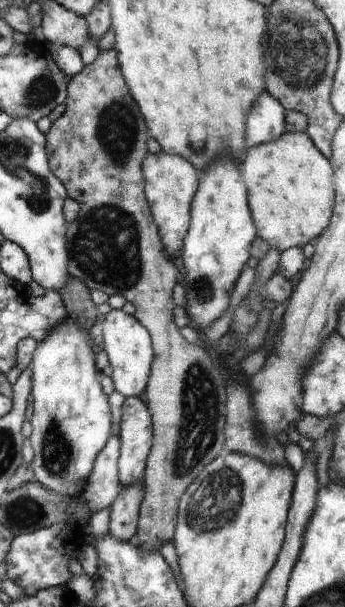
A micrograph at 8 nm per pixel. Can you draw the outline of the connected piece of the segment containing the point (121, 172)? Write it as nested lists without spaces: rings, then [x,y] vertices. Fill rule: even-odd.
[[[113,44],[108,50],[99,50],[97,58],[93,63],[85,65],[85,68],[81,70],[80,74],[76,74],[70,80],[69,92],[66,96],[65,111],[55,120],[51,128],[46,134],[46,142],[49,144],[49,165],[50,169],[54,171],[58,179],[66,186],[66,190],[69,192],[69,197],[79,202],[79,214],[77,218],[67,224],[67,244],[70,252],[70,272],[71,276],[78,278],[87,288],[91,290],[101,290],[108,296],[113,294],[122,294],[127,302],[131,302],[135,306],[135,318],[148,331],[150,331],[153,337],[153,349],[154,349],[154,362],[153,368],[150,370],[149,384],[146,386],[144,395],[147,397],[147,404],[149,404],[149,414],[151,414],[151,422],[153,422],[153,430],[155,430],[155,438],[153,438],[153,448],[147,458],[147,468],[145,468],[145,478],[143,478],[143,490],[145,490],[145,496],[143,496],[141,513],[138,515],[140,521],[138,522],[138,534],[133,539],[137,545],[137,550],[149,554],[149,552],[160,552],[163,544],[171,541],[174,537],[174,530],[177,528],[178,518],[178,504],[182,500],[183,494],[190,488],[191,482],[195,480],[214,461],[214,458],[219,456],[221,452],[221,446],[223,446],[223,426],[225,426],[225,386],[223,386],[223,377],[221,376],[221,370],[213,364],[211,356],[197,344],[187,342],[181,336],[179,332],[180,328],[175,324],[175,304],[173,304],[173,298],[171,298],[171,292],[177,284],[177,278],[179,278],[179,268],[175,266],[173,258],[167,254],[167,246],[163,246],[163,238],[161,231],[159,230],[158,223],[155,222],[154,215],[151,214],[150,202],[147,202],[145,186],[146,179],[143,178],[143,170],[141,170],[141,164],[143,160],[147,158],[149,151],[147,149],[147,140],[149,139],[149,132],[146,125],[146,120],[143,118],[142,111],[140,110],[138,103],[135,102],[135,98],[131,96],[129,88],[127,88],[126,79],[123,78],[121,66],[118,60],[118,54],[115,50],[115,44]]]

